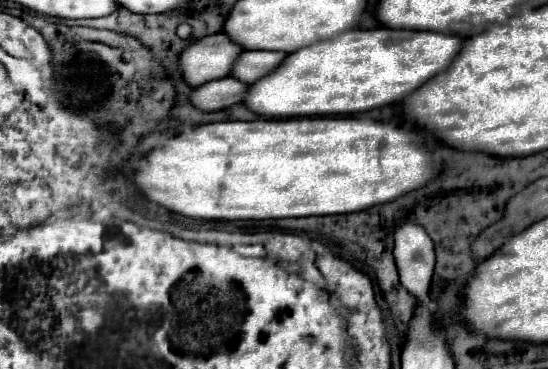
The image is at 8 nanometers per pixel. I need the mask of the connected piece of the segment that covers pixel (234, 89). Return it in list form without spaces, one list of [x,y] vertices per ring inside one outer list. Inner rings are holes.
[[[234,76],[222,78],[222,80],[212,80],[204,86],[198,86],[190,94],[190,102],[204,110],[204,112],[216,112],[216,110],[226,110],[234,104],[244,102],[248,94],[248,84],[242,80],[234,80]]]

